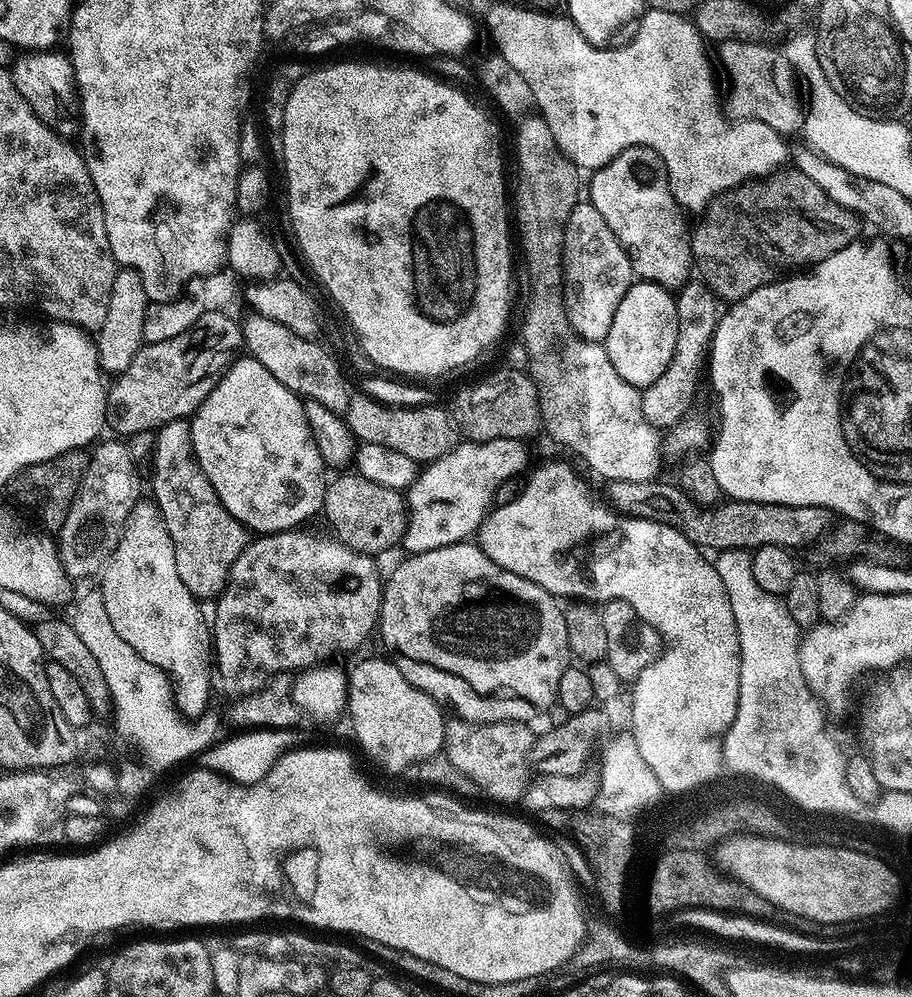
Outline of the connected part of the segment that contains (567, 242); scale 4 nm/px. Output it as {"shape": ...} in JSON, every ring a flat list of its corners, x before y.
{"shape":[[578,202,564,227,564,310,572,329,584,340,603,342,610,334,618,302,626,298,633,282,630,258,614,238,614,230,606,226,606,218,591,202]]}

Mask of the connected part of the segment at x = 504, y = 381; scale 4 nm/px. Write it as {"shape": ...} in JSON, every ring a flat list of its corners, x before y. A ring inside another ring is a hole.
{"shape":[[504,366,501,372,480,380,477,384,468,384,456,392,452,400,450,415,453,425,458,429,459,435,464,440,493,440,494,438,514,438,527,441,537,431,541,431,540,406,536,397,536,384,533,383,527,371,516,366]]}

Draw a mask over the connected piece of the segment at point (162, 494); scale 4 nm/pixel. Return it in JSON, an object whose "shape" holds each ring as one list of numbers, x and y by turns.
{"shape":[[187,419,166,422,156,431,156,445,152,451,151,499,160,507,170,542,174,542,174,562,178,566,178,578,201,602,212,602,223,592,230,578,238,554,248,544,249,529,239,524,222,506,210,478,196,461,192,445,192,425]]}

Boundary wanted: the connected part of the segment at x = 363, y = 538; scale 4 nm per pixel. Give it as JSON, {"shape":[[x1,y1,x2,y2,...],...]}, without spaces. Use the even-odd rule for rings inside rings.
{"shape":[[340,474,336,481,329,483,324,489,324,507,322,509,322,516,328,519,328,524,333,528,335,539,340,543,345,544,347,548,353,548,356,552,363,552,365,554,377,554,376,552,384,552,387,548,392,548,401,543,404,538,404,532,408,528,408,501,405,493,399,488,391,488,390,486,378,486,378,482,370,482,370,478,362,478,359,474,351,474,352,476,344,476,348,474]]}

